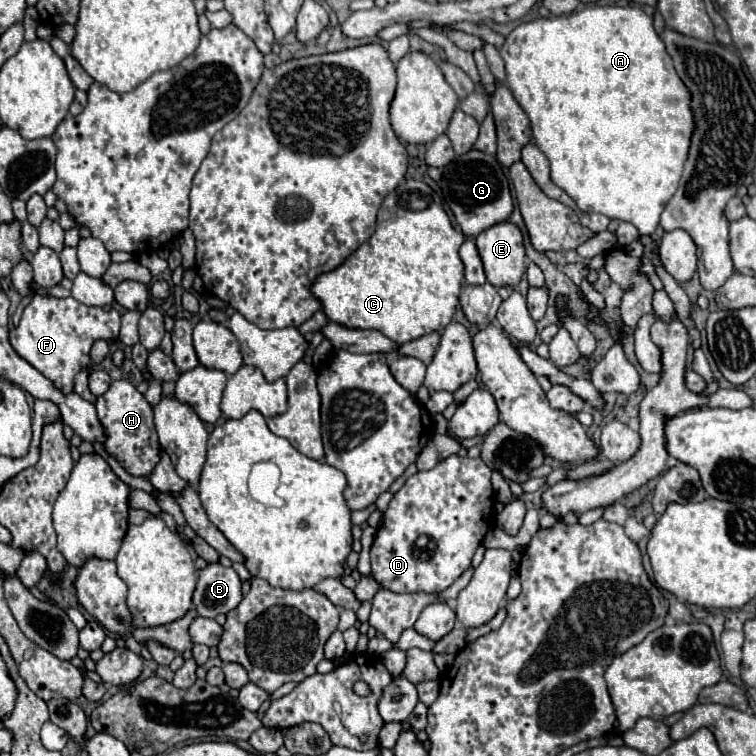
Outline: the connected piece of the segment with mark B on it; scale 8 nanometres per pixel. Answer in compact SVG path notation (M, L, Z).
M211 563L199 571L193 603L201 617L215 619L219 613L229 613L241 603L241 599L241 579L233 567Z

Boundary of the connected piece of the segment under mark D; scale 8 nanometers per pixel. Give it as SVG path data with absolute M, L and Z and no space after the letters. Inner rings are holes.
M451 455L449 459L441 461L435 469L429 469L429 471L419 471L415 475L411 475L405 485L395 493L395 497L391 499L389 503L389 509L385 511L385 517L383 517L383 525L379 527L377 535L375 535L375 541L371 545L371 569L373 569L373 579L383 585L385 589L393 591L393 593L441 593L445 591L449 585L453 585L453 581L471 567L471 557L475 553L475 549L481 545L483 537L487 535L487 531L491 531L491 525L495 521L495 491L493 491L493 485L491 485L491 469L481 461L481 459L471 459L471 457L459 457L459 455ZM425 535L429 537L429 543L425 547L419 547L417 545L417 539Z

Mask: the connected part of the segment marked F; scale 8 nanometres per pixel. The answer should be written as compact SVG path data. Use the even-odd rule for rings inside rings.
M35 295L25 307L21 323L9 333L13 349L29 361L37 371L55 383L63 393L73 389L73 379L81 367L91 365L89 351L95 339L115 341L119 335L119 313L115 309L103 311L101 307L87 307L73 297L41 297Z

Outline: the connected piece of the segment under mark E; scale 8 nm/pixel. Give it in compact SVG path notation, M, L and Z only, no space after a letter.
M511 221L497 223L475 237L487 281L495 287L517 285L525 275L525 247L519 227Z

